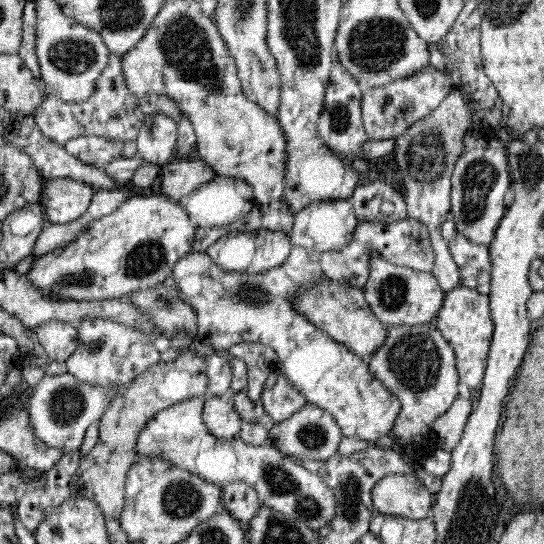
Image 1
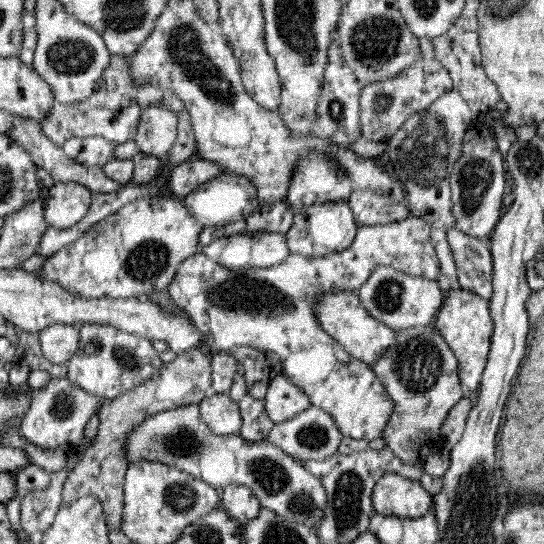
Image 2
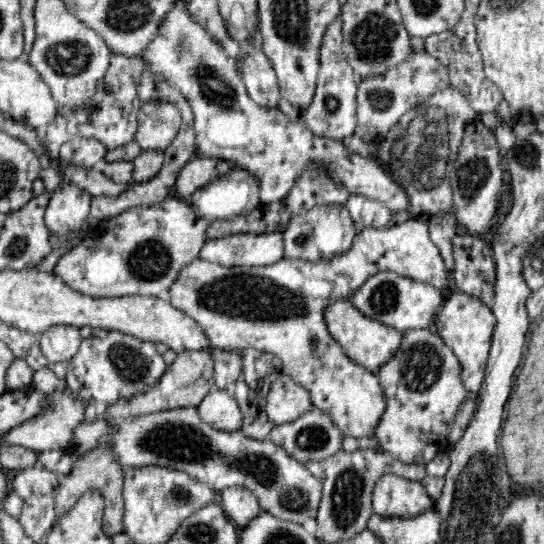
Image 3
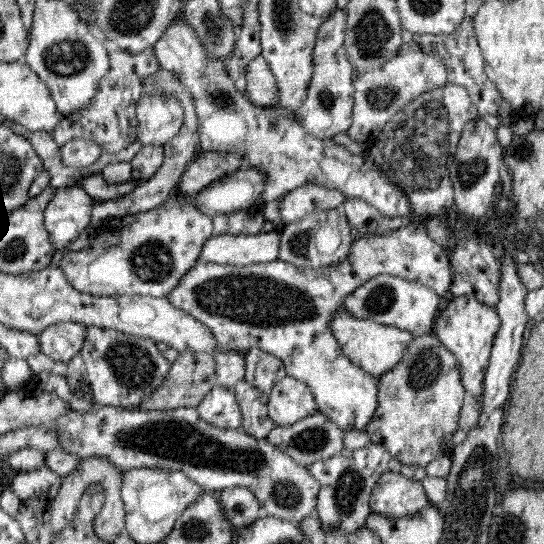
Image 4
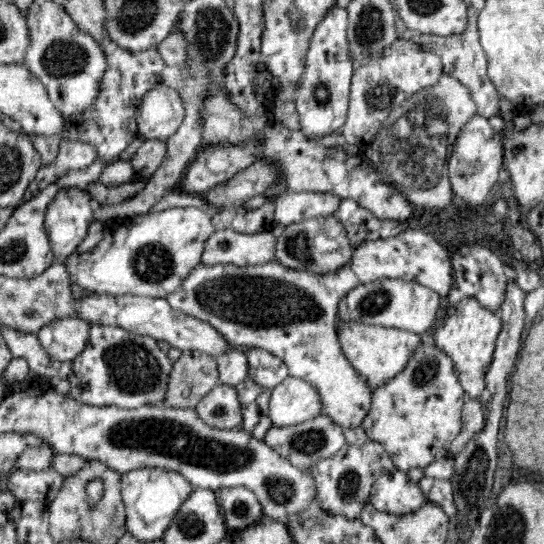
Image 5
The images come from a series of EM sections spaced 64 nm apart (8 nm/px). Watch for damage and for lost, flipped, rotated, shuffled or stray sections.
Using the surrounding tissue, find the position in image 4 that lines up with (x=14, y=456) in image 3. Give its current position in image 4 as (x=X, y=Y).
(x=14, y=456)

